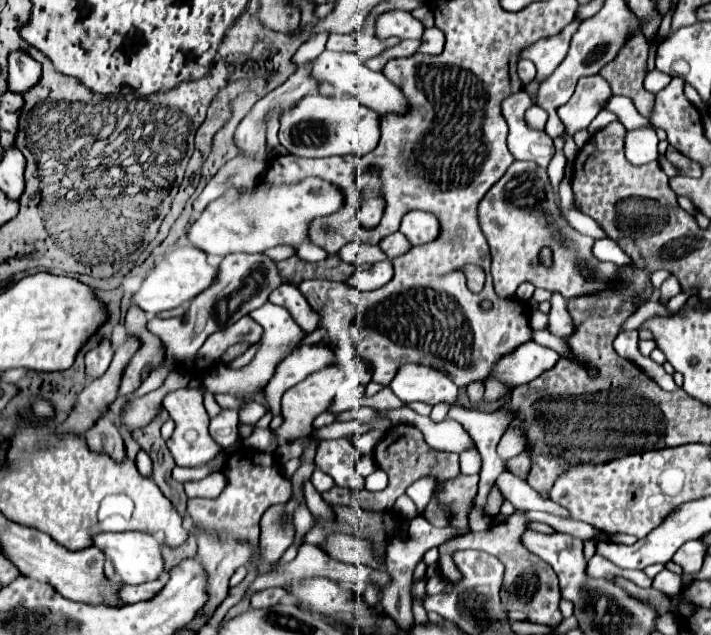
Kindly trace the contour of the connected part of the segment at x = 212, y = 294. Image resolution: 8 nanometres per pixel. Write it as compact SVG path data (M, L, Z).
M248 253L226 255L222 259L220 267L218 267L218 275L216 275L214 285L210 285L208 289L204 289L200 295L196 295L192 299L190 309L182 317L174 317L174 319L158 319L158 317L154 317L154 319L148 321L148 331L162 339L162 343L166 345L166 357L170 357L172 363L180 363L180 355L196 355L196 351L204 345L204 339L208 335L212 335L214 331L226 329L232 323L236 323L240 319L240 305L252 305L252 303L256 303L256 299L264 301L264 295L268 297L270 291L276 289L282 283L284 281L280 281L278 275L276 275L276 263L270 261L264 253L260 253L260 255L248 255Z

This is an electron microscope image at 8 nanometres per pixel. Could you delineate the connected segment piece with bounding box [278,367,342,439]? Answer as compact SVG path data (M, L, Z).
M324 367L316 373L312 373L310 377L306 377L302 383L290 387L284 395L282 395L282 417L284 423L278 427L280 435L284 435L284 439L298 439L300 435L310 435L312 433L312 421L324 413L336 393L336 385L342 381L342 371L334 369L334 367Z

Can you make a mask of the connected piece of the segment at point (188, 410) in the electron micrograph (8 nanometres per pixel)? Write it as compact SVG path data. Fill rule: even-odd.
M176 389L166 393L164 407L170 417L176 421L176 429L172 437L166 441L176 465L180 467L200 467L206 465L220 453L220 445L208 433L208 415L204 409L204 391L202 389Z

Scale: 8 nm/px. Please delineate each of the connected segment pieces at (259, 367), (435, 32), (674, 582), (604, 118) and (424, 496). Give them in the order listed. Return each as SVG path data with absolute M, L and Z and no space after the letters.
M264 303L262 307L254 309L250 313L250 317L260 323L264 327L264 339L260 341L262 343L262 349L258 351L258 355L254 357L254 361L242 369L228 369L220 363L220 367L212 367L212 371L208 371L208 375L204 377L204 387L210 389L210 391L216 391L216 393L232 393L232 391L240 391L240 395L254 395L256 391L260 391L260 383L268 383L270 377L274 375L274 369L276 365L292 351L292 347L296 347L296 343L304 337L304 333L300 331L300 327L296 325L296 321L292 319L292 315L288 315L288 311L280 305L274 305L274 303Z
M432 27L432 29L426 29L424 35L422 35L424 43L422 47L418 49L420 53L428 53L428 55L438 55L444 47L444 33L438 29L438 27Z
M664 569L656 575L656 589L668 597L678 597L682 593L682 577Z
M600 111L600 113L596 115L596 119L588 125L588 133L590 133L590 135L598 133L598 131L600 131L600 129L604 129L610 121L616 121L616 115L614 115L614 113L610 113L610 111Z
M418 479L418 483L412 483L405 493L416 503L418 513L422 513L432 497L432 479Z

